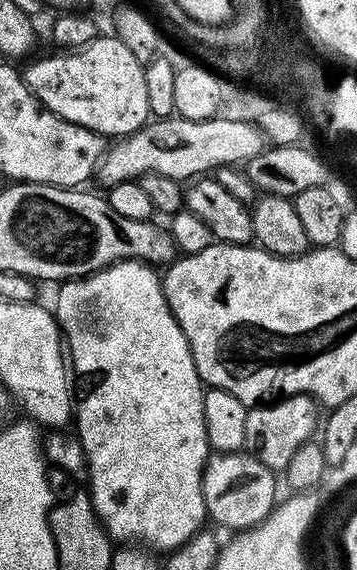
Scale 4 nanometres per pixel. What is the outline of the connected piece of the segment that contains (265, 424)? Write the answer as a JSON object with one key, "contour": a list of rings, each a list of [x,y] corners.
{"contour":[[[307,396],[282,397],[249,409],[245,449],[268,469],[285,471],[299,447],[312,442],[319,429],[318,402]]]}

